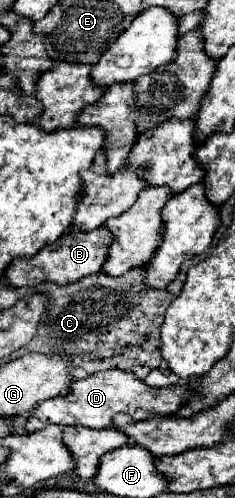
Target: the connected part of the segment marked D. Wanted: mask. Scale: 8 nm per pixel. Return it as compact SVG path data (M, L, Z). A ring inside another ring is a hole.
M106 370L106 372L94 372L88 378L74 380L70 386L70 392L66 396L58 396L54 400L44 400L34 408L34 412L28 416L26 432L30 430L30 422L40 420L48 424L78 424L86 428L108 428L112 424L114 414L126 412L134 420L144 420L152 414L174 414L184 400L190 396L190 390L186 384L168 386L168 388L152 388L146 386L142 380L132 376L132 372L122 370Z

